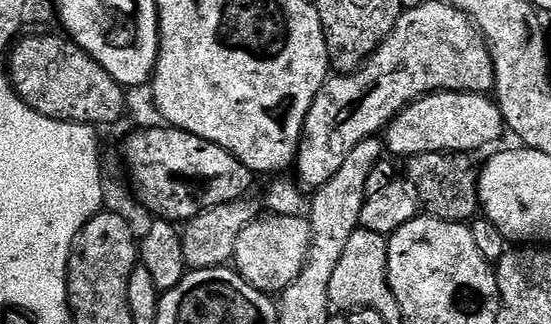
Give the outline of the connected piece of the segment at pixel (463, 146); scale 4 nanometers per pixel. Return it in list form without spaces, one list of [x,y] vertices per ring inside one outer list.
[[[440,90],[438,94],[427,94],[415,102],[410,102],[385,127],[385,150],[388,155],[399,160],[406,160],[422,154],[466,154],[471,150],[483,150],[491,146],[502,134],[505,134],[505,123],[499,103],[487,94],[473,92],[457,92],[456,90]]]

